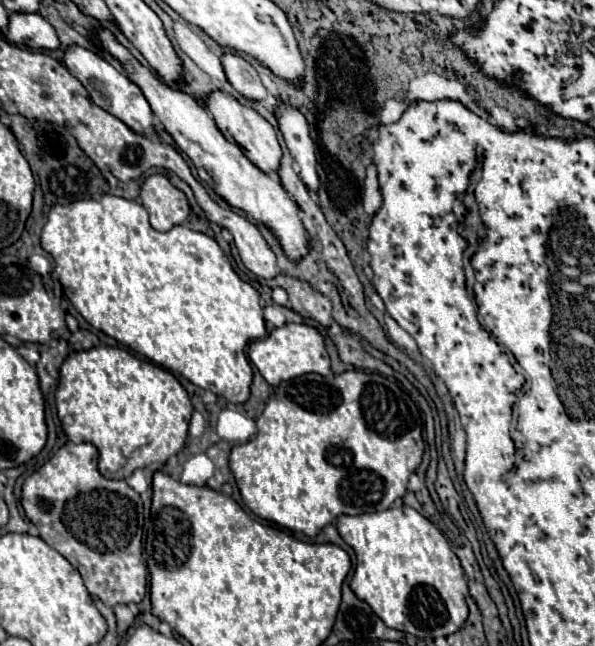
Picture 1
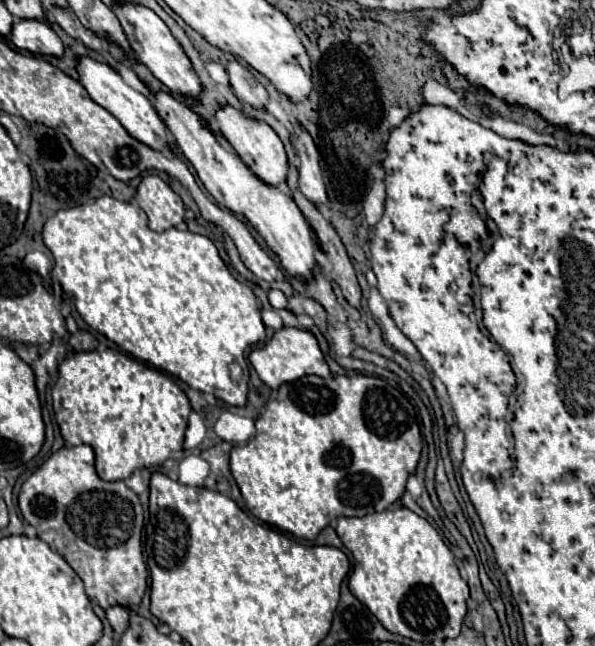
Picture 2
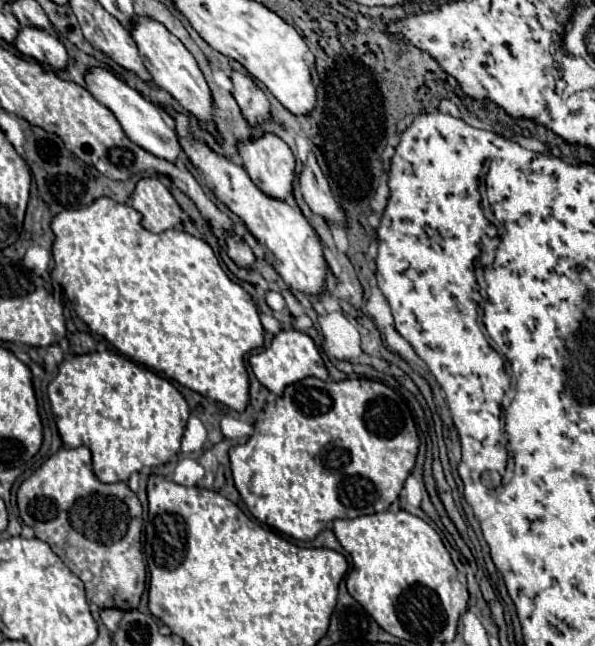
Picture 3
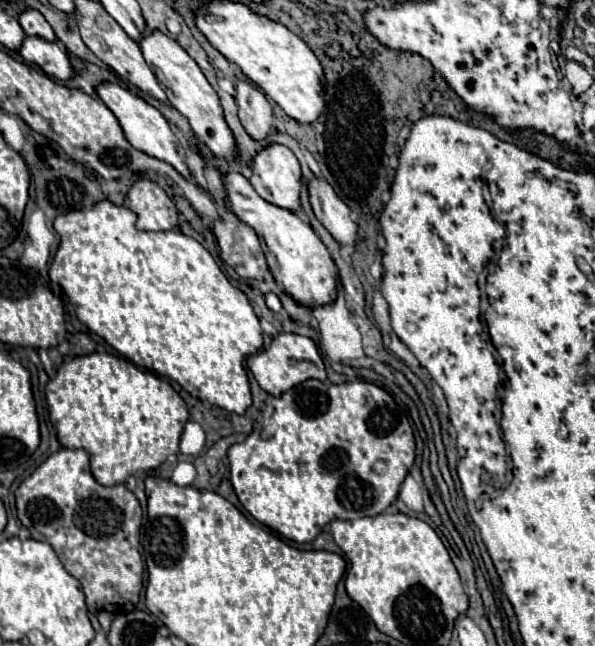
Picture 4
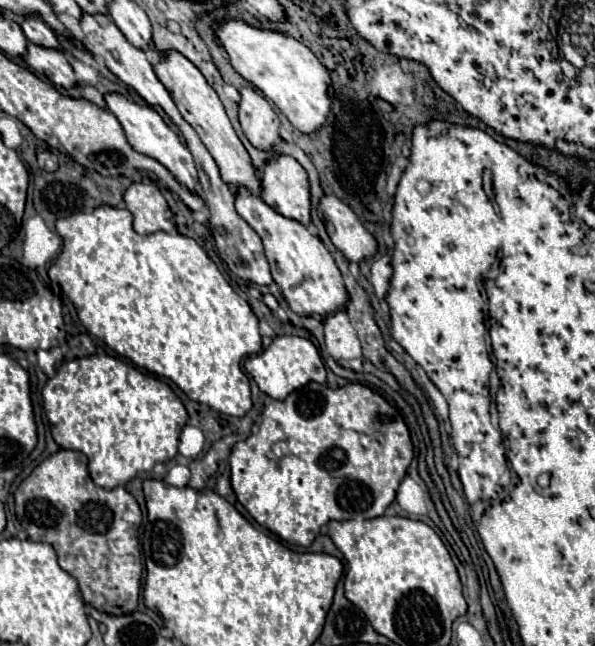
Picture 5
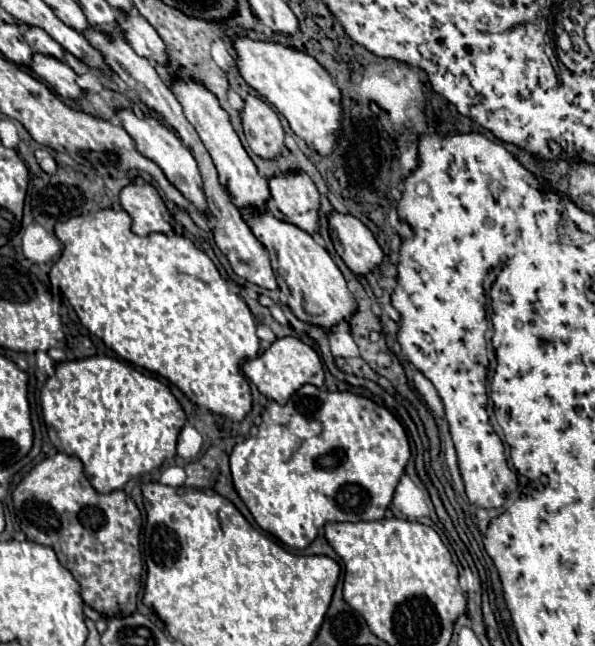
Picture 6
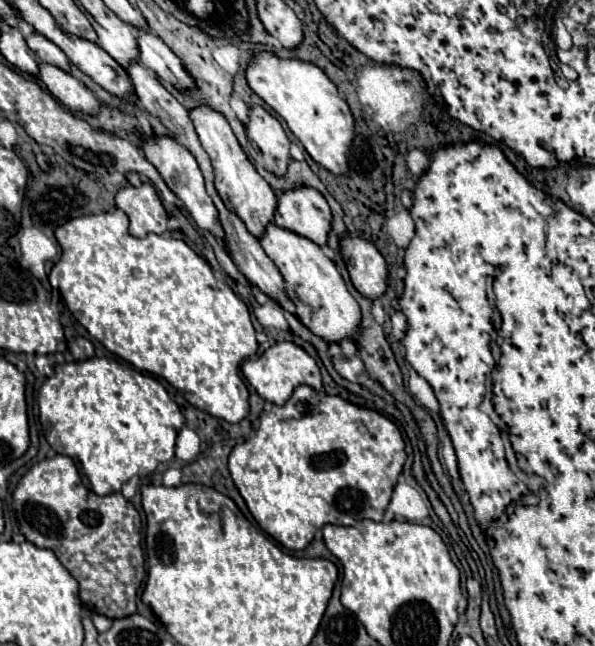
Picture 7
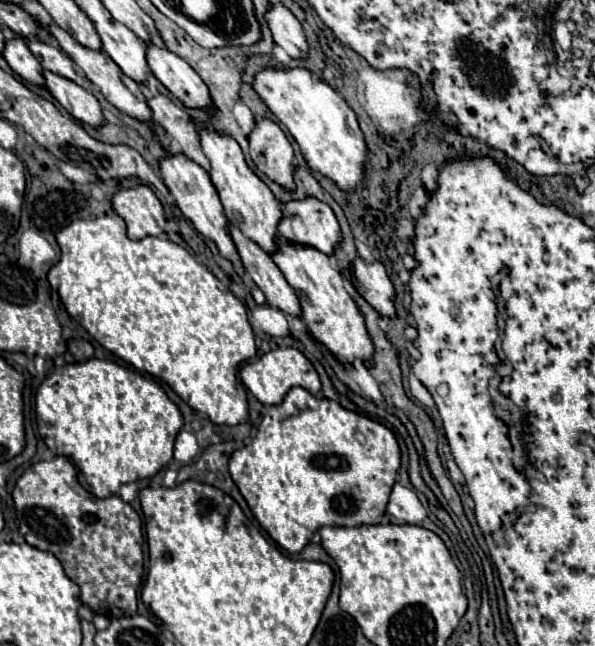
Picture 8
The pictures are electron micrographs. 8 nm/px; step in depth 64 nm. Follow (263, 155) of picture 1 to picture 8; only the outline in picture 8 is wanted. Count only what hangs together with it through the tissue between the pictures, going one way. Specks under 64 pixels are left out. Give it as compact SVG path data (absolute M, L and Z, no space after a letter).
M314 196L282 204L278 234L288 242L308 244L324 254L332 254L340 242L340 226L332 208Z

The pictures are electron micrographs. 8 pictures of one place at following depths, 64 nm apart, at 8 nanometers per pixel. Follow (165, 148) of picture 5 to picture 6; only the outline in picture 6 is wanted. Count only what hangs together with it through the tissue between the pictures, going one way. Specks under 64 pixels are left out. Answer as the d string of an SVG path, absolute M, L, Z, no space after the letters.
M116 108L116 116L118 120L122 122L124 130L132 136L134 144L136 144L136 150L150 158L152 162L156 162L162 172L168 176L168 180L172 180L172 184L188 198L192 200L192 204L202 212L206 214L208 212L208 206L206 206L206 200L204 200L204 190L202 190L202 178L200 178L200 172L198 172L198 166L196 166L196 160L194 156L188 152L188 148L184 148L182 140L176 136L176 132L172 132L170 128L166 128L160 120L156 120L154 116L146 114L142 118L138 118L134 114L132 108Z

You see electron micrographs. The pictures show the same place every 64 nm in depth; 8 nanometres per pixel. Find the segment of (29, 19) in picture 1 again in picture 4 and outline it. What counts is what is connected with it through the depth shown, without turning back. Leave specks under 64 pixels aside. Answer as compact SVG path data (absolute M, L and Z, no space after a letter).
M24 36L20 54L26 62L36 64L44 74L56 80L68 80L72 76L68 54L58 42L48 42L40 36Z

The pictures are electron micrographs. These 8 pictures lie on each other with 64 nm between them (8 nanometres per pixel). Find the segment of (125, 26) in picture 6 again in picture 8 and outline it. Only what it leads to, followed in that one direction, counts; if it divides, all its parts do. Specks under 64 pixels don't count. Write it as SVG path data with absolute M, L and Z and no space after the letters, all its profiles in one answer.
M146 44L146 62L150 72L158 78L158 82L174 94L184 106L204 108L208 106L208 88L200 80L200 76L192 70L188 62L170 52L168 48L160 48L158 44Z

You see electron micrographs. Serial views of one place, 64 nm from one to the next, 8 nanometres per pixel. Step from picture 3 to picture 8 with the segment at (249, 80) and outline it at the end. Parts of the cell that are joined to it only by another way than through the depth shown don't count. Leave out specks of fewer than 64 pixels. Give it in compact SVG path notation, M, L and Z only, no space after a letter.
M266 116L256 118L256 126L248 136L250 142L250 156L258 170L268 174L280 186L294 190L292 180L292 164L294 152L292 146L282 132L282 128Z

